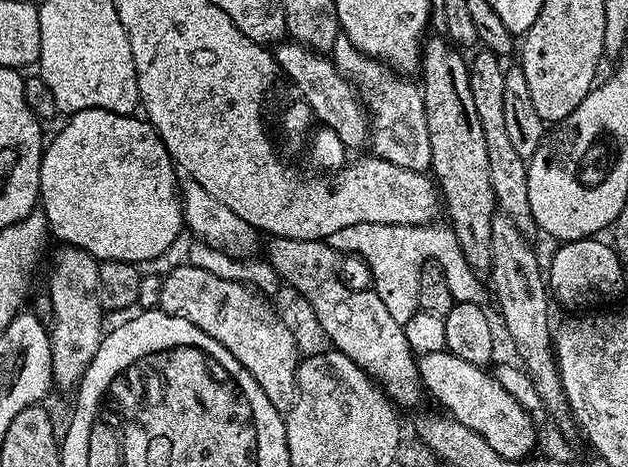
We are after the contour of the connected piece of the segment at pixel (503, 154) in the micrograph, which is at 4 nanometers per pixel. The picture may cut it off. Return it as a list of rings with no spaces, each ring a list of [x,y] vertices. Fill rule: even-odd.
[[[477,50],[468,64],[470,77],[470,97],[474,97],[474,110],[478,113],[478,121],[482,124],[482,134],[486,141],[486,154],[490,160],[490,185],[494,189],[496,206],[499,214],[509,215],[518,233],[531,236],[537,230],[534,217],[530,213],[530,189],[528,188],[528,165],[526,160],[518,157],[512,147],[510,136],[506,130],[506,116],[502,101],[502,81],[505,68],[500,67],[501,56],[492,51]]]

